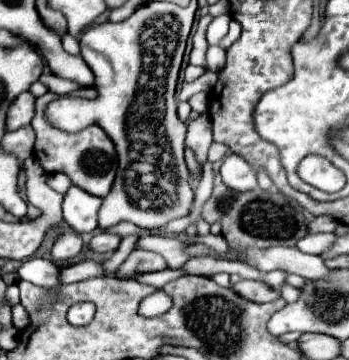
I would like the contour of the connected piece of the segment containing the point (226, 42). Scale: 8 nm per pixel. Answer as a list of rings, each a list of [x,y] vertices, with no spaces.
[[[231,21],[231,27],[229,27],[229,33],[219,41],[219,47],[223,47],[223,49],[229,49],[237,39],[239,39],[239,31],[241,31],[241,27],[239,27],[239,23],[235,23],[235,21]]]

